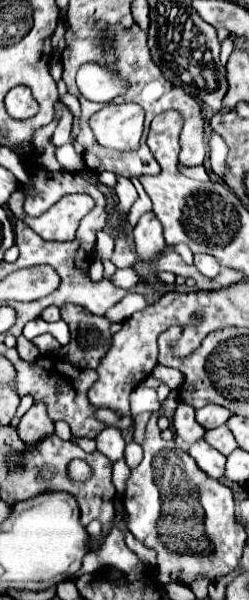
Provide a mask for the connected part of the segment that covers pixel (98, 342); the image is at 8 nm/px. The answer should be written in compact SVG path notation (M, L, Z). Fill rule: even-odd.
M67 305L61 309L61 319L67 321L71 329L71 343L61 347L59 355L71 365L97 369L111 347L111 321L97 317L79 305Z

